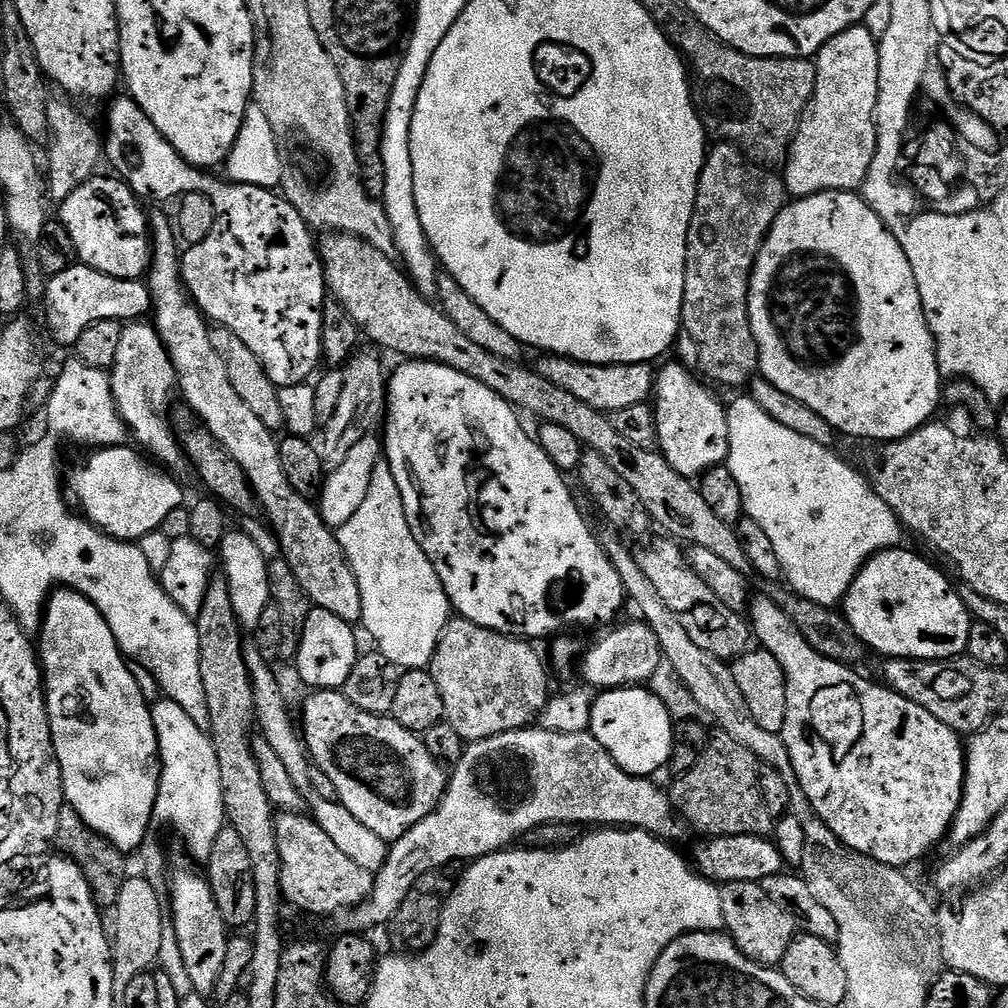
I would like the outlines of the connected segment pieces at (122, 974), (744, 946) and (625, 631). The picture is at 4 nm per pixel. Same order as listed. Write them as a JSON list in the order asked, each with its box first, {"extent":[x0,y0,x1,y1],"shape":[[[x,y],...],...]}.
[{"extent":[111,875,166,989],"shape":[[[133,875],[122,886],[122,894],[118,894],[114,905],[116,912],[116,932],[111,937],[112,969],[114,970],[114,986],[124,989],[140,972],[146,972],[160,959],[162,950],[162,930],[166,926],[166,908],[160,905],[161,893],[143,875]]]},{"extent":[720,882,798,966],"shape":[[[730,882],[720,888],[722,914],[727,935],[732,937],[744,954],[765,966],[778,966],[790,950],[792,941],[798,935],[798,925],[794,917],[770,894],[766,894],[763,883]]]},{"extent":[578,618,662,690],"shape":[[[635,618],[629,624],[617,623],[588,653],[579,661],[578,670],[584,675],[583,683],[596,690],[611,690],[640,686],[651,681],[652,675],[662,666],[662,653],[658,634],[644,623],[643,619]]]}]

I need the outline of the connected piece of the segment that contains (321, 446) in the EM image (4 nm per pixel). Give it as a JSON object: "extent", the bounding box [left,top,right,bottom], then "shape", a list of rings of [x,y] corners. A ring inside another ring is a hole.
{"extent":[316,350,386,470],"shape":[[[360,350],[347,361],[348,368],[343,369],[344,381],[342,394],[338,397],[338,406],[334,406],[334,414],[328,424],[323,425],[319,433],[320,440],[316,444],[318,458],[322,458],[325,469],[331,470],[342,466],[346,454],[358,446],[363,436],[373,431],[372,427],[386,412],[386,372],[380,365],[380,360],[372,352]],[[380,416],[380,417],[379,417]],[[324,431],[324,433],[322,433]]]}

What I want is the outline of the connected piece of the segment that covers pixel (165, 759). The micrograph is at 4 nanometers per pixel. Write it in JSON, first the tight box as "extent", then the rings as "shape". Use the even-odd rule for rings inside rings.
{"extent":[151,698,226,862],"shape":[[[160,698],[157,704],[151,705],[152,721],[154,722],[154,730],[156,737],[160,743],[160,789],[158,790],[158,798],[156,799],[156,816],[164,824],[169,824],[178,835],[184,839],[184,844],[188,847],[188,852],[194,859],[200,862],[207,862],[210,858],[210,850],[214,846],[214,838],[218,838],[218,834],[226,826],[226,817],[224,815],[224,803],[222,802],[222,777],[218,774],[218,754],[214,754],[214,746],[212,745],[212,737],[205,729],[198,726],[198,722],[194,722],[194,718],[190,718],[190,714],[186,714],[186,710],[182,710],[182,706],[178,706],[178,702],[167,698]]]}

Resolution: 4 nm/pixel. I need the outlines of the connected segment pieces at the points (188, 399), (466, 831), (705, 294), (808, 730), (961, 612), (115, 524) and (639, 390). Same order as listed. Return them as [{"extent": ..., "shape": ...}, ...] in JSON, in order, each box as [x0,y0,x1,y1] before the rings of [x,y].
[{"extent":[146,211,362,625],"shape":[[[153,211],[150,239],[152,262],[146,273],[146,283],[152,293],[156,316],[154,327],[176,367],[178,388],[181,393],[184,391],[183,403],[221,448],[228,451],[230,458],[242,466],[261,513],[265,517],[268,515],[276,531],[276,540],[280,543],[279,555],[288,563],[290,570],[294,570],[298,582],[302,582],[302,590],[306,590],[308,599],[315,607],[338,614],[342,622],[359,625],[362,621],[362,593],[358,590],[358,578],[354,578],[354,570],[350,570],[350,562],[340,545],[339,535],[320,517],[319,507],[286,482],[280,445],[277,437],[272,437],[275,436],[273,429],[262,426],[261,420],[234,390],[230,374],[226,374],[226,362],[222,362],[222,354],[218,354],[218,350],[214,350],[214,342],[210,342],[209,321],[184,286],[184,276],[180,273],[182,248],[173,221]]]},{"extent":[347,726,690,934],"shape":[[[529,726],[498,734],[494,738],[473,740],[462,758],[451,769],[448,789],[440,805],[422,822],[418,822],[402,838],[391,841],[386,866],[375,873],[372,892],[347,913],[353,933],[364,934],[367,928],[387,925],[398,914],[398,906],[415,891],[415,882],[428,870],[443,869],[451,860],[471,862],[492,852],[507,849],[519,836],[540,828],[543,824],[592,824],[588,826],[627,826],[650,832],[661,840],[677,842],[690,833],[689,825],[672,805],[671,795],[647,776],[631,776],[609,752],[587,732],[551,732],[539,726]]]},{"extent":[680,142,786,388],"shape":[[[720,142],[705,155],[704,169],[698,178],[698,194],[688,231],[686,282],[680,318],[686,336],[688,332],[689,338],[696,343],[700,364],[709,376],[707,379],[717,380],[728,388],[736,388],[744,383],[747,385],[757,375],[760,366],[758,342],[754,342],[754,330],[750,330],[748,291],[754,262],[762,250],[768,231],[772,229],[772,223],[786,203],[783,179],[772,172],[775,171],[771,167],[757,164],[749,158],[743,148],[732,142]]]},{"extent":[750,594,966,869],"shape":[[[767,594],[761,596],[753,595],[750,600],[750,627],[754,633],[754,640],[759,647],[764,648],[782,666],[786,674],[786,722],[784,723],[783,738],[786,742],[786,750],[790,750],[790,762],[794,762],[795,780],[800,783],[802,790],[806,790],[806,798],[810,798],[810,804],[824,822],[834,830],[834,834],[847,848],[852,848],[856,852],[861,852],[867,856],[872,856],[878,862],[882,862],[891,868],[907,869],[907,864],[912,864],[915,860],[920,860],[940,839],[945,839],[952,826],[952,820],[956,817],[956,811],[960,808],[960,799],[964,793],[964,762],[966,759],[966,744],[961,733],[956,732],[946,722],[938,722],[930,710],[922,710],[918,702],[906,698],[902,694],[895,692],[893,688],[885,686],[883,683],[875,684],[872,680],[867,680],[864,676],[859,676],[855,667],[840,663],[839,660],[831,660],[806,642],[802,630],[794,626],[790,614],[786,614],[775,604],[772,597]]]},{"extent":[842,546,974,660],"shape":[[[903,546],[879,551],[864,563],[844,596],[842,615],[861,644],[871,651],[873,648],[881,652],[881,657],[898,656],[903,660],[945,660],[951,656],[965,655],[974,619],[965,605],[963,595],[952,589],[951,582],[930,561],[923,560],[916,552],[907,552]]]},{"extent":[66,447,185,542],"shape":[[[97,447],[93,456],[86,457],[69,476],[67,473],[66,492],[74,504],[76,499],[75,507],[101,532],[116,540],[138,542],[146,534],[159,530],[162,522],[166,522],[166,514],[185,501],[175,478],[167,476],[172,474],[145,458],[135,447],[128,447]]]},{"extent":[536,354,655,414],"shape":[[[555,354],[543,357],[536,369],[547,381],[560,386],[579,401],[594,406],[603,413],[611,414],[626,406],[645,403],[655,389],[655,369],[651,363],[590,364]]]}]

